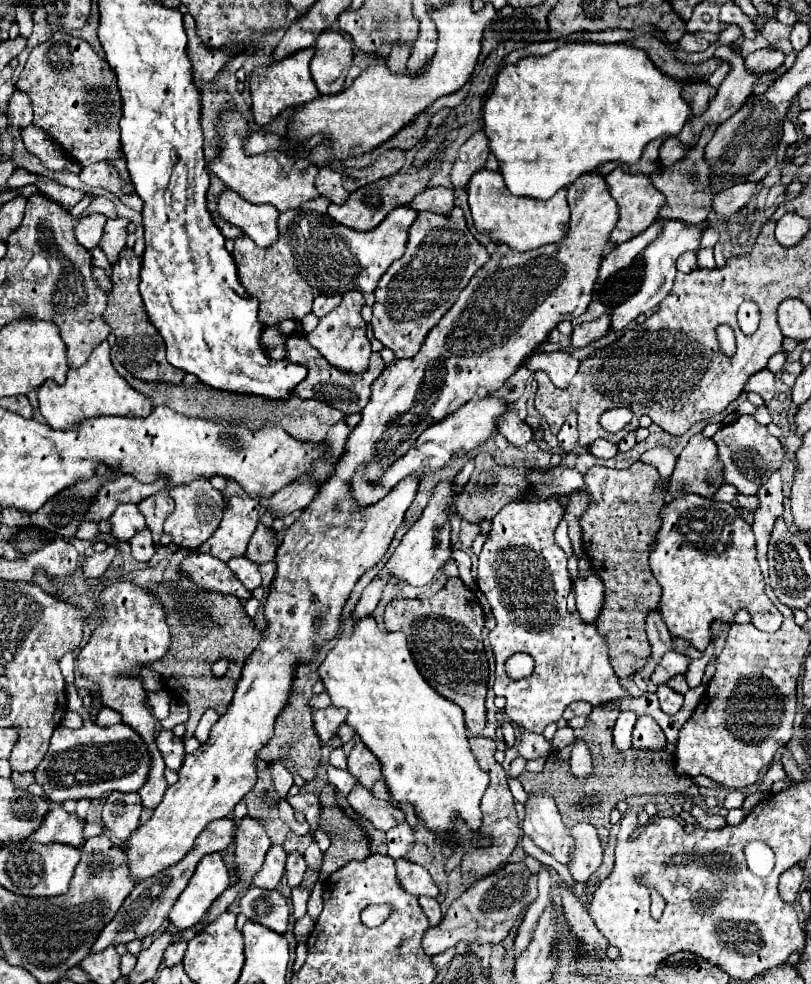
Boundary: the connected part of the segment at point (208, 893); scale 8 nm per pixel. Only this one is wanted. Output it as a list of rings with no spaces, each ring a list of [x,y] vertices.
[[[218,852],[204,856],[168,914],[170,924],[174,924],[178,930],[198,924],[204,918],[204,912],[208,912],[212,900],[216,900],[216,896],[228,888],[228,878],[228,866]]]

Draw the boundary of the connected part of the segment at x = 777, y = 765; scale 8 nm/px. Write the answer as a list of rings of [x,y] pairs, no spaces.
[[[780,761],[775,762],[771,765],[769,770],[767,771],[760,788],[758,789],[759,792],[763,791],[771,791],[771,787],[774,784],[774,782],[777,782],[778,780],[784,780],[787,779],[790,782],[790,785],[792,785],[792,780],[788,778],[788,775],[783,769],[783,766]]]

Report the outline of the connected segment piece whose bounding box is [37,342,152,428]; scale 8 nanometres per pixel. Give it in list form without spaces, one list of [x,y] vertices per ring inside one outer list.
[[[100,342],[80,368],[70,368],[64,386],[47,380],[37,392],[40,414],[52,428],[68,428],[96,416],[148,416],[152,412],[150,400],[130,388],[130,384],[114,370],[108,342]]]

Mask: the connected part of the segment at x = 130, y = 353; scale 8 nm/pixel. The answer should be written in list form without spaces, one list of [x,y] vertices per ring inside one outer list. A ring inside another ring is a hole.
[[[124,248],[118,256],[118,260],[112,264],[112,274],[110,280],[114,284],[112,292],[108,294],[108,308],[104,312],[106,324],[112,328],[112,334],[116,336],[116,346],[118,346],[118,362],[124,364],[124,368],[136,376],[138,380],[144,382],[166,382],[166,384],[180,384],[186,372],[180,372],[168,364],[162,344],[162,336],[148,324],[148,314],[144,312],[144,302],[138,292],[138,282],[140,282],[140,268],[142,260],[140,256],[134,254],[132,248]]]

